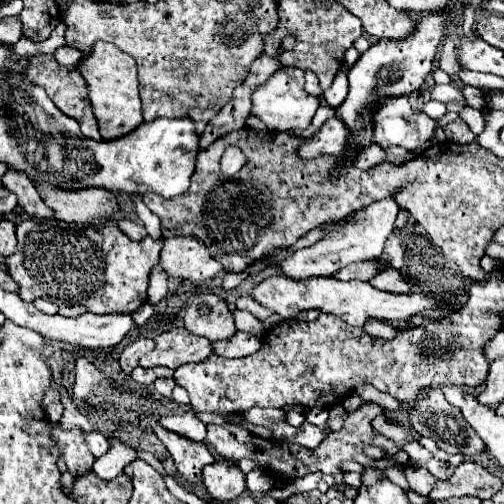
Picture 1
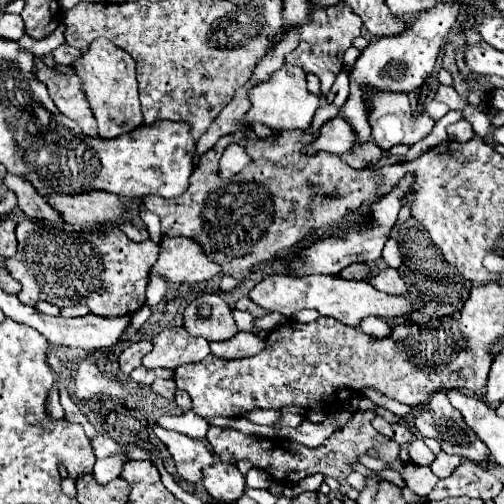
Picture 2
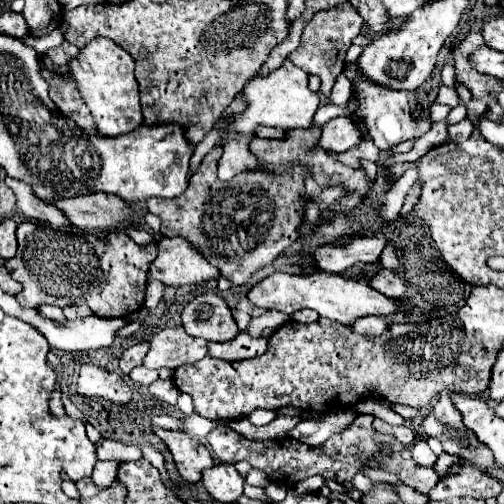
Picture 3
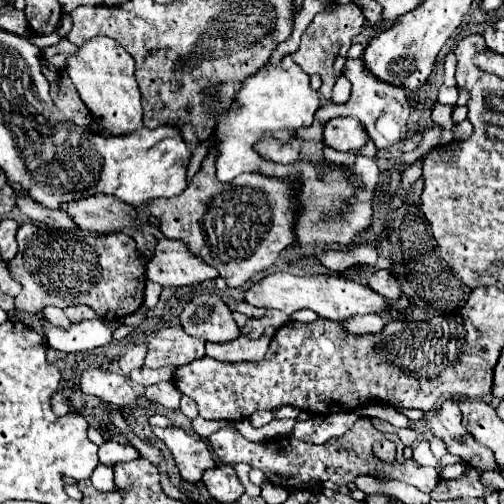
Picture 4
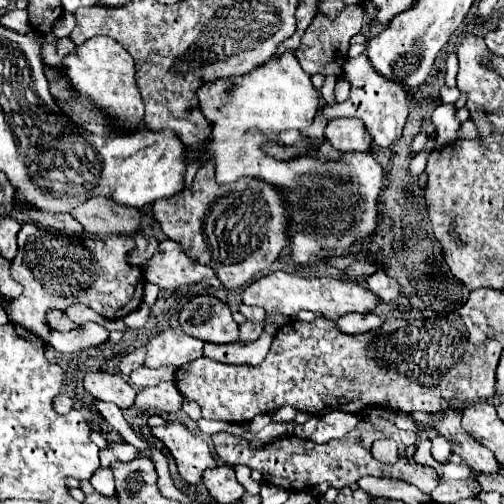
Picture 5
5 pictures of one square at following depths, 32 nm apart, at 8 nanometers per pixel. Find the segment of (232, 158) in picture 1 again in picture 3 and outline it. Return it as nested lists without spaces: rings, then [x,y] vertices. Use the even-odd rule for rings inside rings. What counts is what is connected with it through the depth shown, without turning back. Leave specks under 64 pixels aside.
[[[284,60],[284,64],[270,72],[266,78],[252,78],[246,88],[244,88],[244,98],[248,102],[248,108],[244,114],[236,116],[232,122],[234,132],[230,132],[228,144],[224,144],[224,154],[218,164],[218,178],[220,180],[230,180],[242,170],[250,170],[256,166],[256,158],[250,154],[248,144],[252,136],[256,134],[258,126],[268,126],[268,128],[282,128],[282,130],[292,130],[292,128],[310,128],[312,126],[312,116],[320,104],[318,94],[308,88],[308,78],[306,74],[296,68],[290,60]]]

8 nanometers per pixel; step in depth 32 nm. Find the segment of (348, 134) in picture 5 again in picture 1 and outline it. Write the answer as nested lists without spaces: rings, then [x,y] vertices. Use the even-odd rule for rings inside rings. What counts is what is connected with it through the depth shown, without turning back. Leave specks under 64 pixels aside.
[[[332,118],[320,126],[318,134],[304,140],[304,144],[300,144],[296,154],[300,158],[316,158],[322,154],[340,156],[346,148],[346,142],[348,142],[346,126],[342,124],[340,118]]]

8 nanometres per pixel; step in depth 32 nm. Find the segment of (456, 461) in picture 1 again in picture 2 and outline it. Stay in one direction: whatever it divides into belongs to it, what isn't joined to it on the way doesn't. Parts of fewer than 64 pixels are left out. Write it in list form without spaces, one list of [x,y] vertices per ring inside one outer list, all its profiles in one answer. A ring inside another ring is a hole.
[[[440,452],[436,458],[434,458],[434,462],[430,464],[430,470],[438,476],[438,478],[448,478],[454,470],[456,470],[456,466],[462,462],[462,458],[460,456],[450,456],[450,454],[446,454],[446,452]]]

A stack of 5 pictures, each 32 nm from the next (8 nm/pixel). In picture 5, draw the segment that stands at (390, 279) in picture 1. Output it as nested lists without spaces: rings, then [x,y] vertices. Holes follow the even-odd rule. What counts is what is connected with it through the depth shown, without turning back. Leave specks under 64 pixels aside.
[[[378,270],[374,272],[372,276],[368,276],[368,288],[382,298],[382,302],[390,302],[390,300],[396,300],[400,296],[400,286],[394,278],[388,276],[386,270]]]

